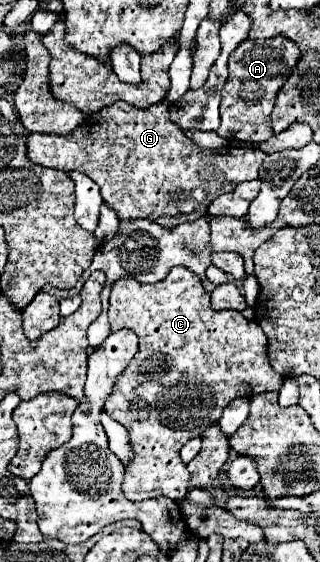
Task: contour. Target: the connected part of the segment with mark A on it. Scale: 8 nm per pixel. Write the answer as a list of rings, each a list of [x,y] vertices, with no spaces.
[[[285,37],[243,41],[229,57],[229,79],[221,93],[221,127],[217,133],[229,141],[265,143],[273,135],[271,111],[277,93],[293,73],[299,57],[299,47]]]

